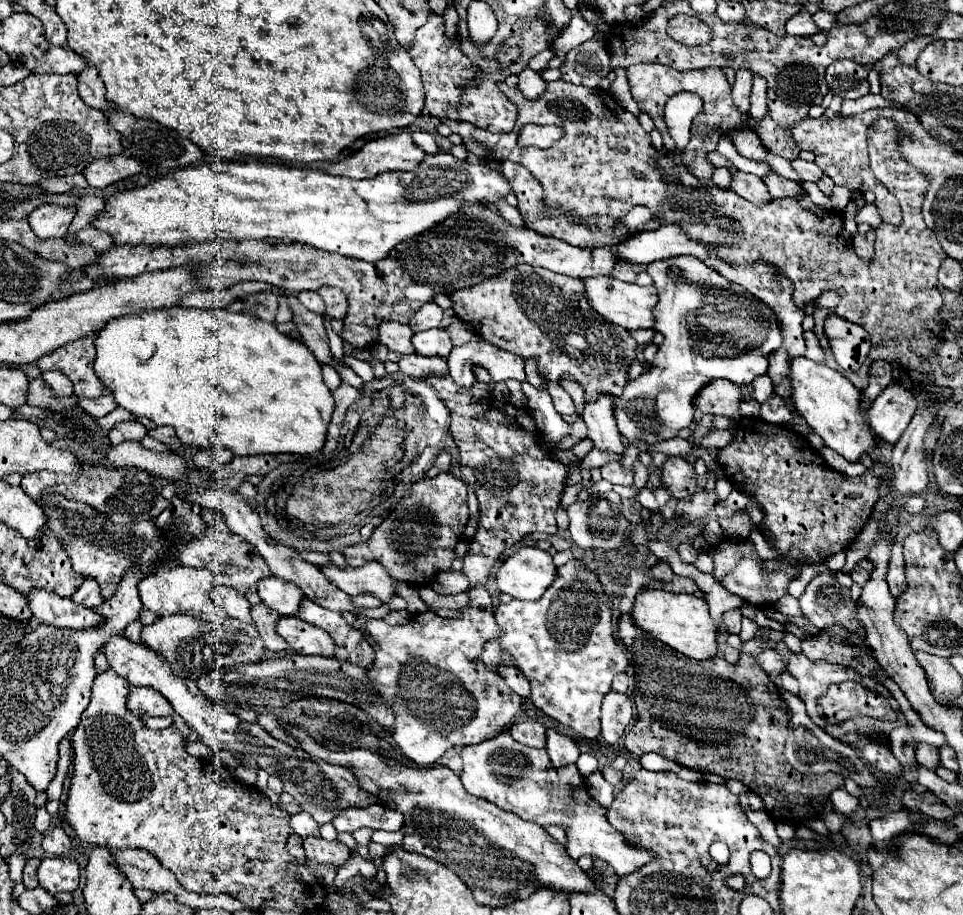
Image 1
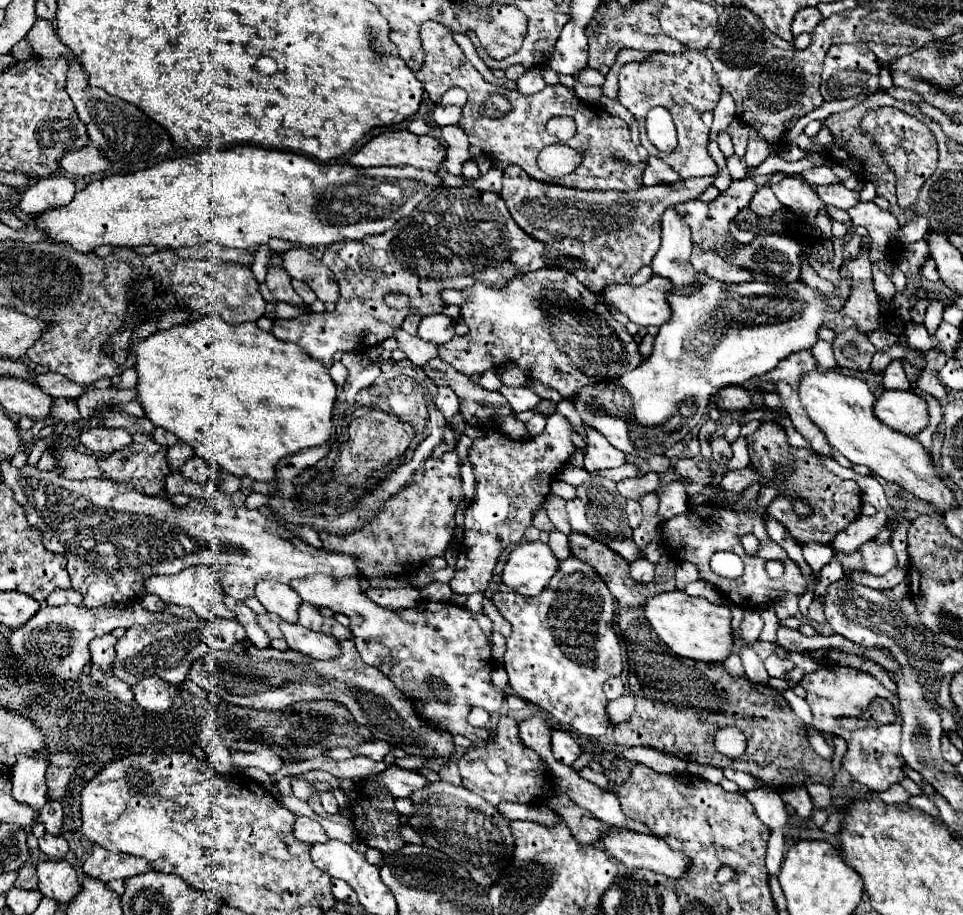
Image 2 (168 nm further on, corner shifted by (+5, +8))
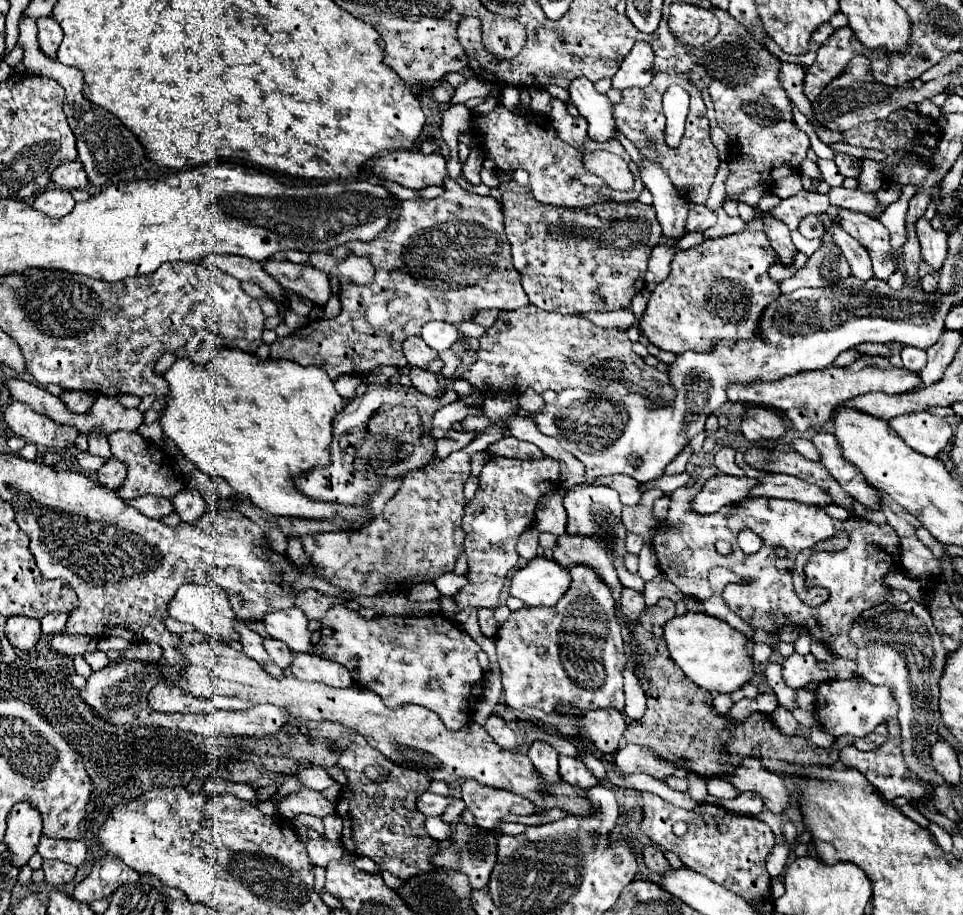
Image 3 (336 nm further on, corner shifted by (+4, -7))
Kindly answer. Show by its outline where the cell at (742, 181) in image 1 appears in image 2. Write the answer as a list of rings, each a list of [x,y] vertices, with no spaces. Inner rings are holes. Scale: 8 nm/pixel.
[[[764,185],[764,187],[758,189],[758,193],[754,193],[754,197],[750,201],[750,209],[754,213],[768,215],[768,213],[772,213],[776,209],[782,209],[782,203],[776,201],[776,195],[772,193],[772,189],[768,185]]]

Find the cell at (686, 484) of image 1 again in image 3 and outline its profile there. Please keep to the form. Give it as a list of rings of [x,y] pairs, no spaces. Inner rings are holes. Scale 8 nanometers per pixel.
[[[725,474],[715,476],[715,478],[707,480],[705,488],[693,498],[691,508],[703,516],[713,514],[727,504],[741,502],[749,494],[749,490],[757,484],[759,484],[759,480],[749,478],[749,476],[741,476],[741,478],[725,476]]]

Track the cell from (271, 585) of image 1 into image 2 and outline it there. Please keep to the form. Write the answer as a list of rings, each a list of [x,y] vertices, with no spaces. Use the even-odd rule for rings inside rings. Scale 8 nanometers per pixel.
[[[260,581],[256,585],[256,599],[266,607],[266,611],[276,613],[284,621],[298,621],[298,607],[302,599],[294,589],[278,581]]]

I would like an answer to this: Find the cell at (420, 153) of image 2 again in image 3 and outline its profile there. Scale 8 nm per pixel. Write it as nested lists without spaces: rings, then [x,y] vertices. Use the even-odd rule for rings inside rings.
[[[395,150],[375,162],[373,176],[397,182],[411,190],[421,190],[427,186],[441,186],[445,182],[447,168],[441,154]]]

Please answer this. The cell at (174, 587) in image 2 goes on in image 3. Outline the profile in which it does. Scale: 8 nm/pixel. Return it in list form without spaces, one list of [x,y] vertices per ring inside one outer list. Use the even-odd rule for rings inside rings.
[[[185,584],[177,590],[175,598],[169,602],[169,616],[181,622],[193,624],[201,634],[209,636],[221,636],[225,640],[239,640],[239,634],[233,628],[233,622],[237,620],[235,612],[231,610],[229,596],[217,588],[217,586],[199,586],[199,584]]]

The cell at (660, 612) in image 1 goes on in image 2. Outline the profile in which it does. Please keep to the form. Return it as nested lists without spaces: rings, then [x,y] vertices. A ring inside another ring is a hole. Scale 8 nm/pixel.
[[[674,589],[648,597],[644,603],[644,615],[658,637],[680,657],[722,663],[732,653],[732,615],[726,605],[712,605],[704,597],[690,597],[686,591]]]

